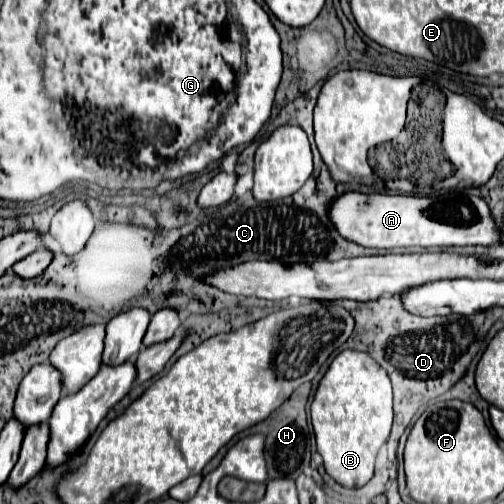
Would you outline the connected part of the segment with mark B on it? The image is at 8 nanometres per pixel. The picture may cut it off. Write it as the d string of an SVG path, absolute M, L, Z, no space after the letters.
M343 350L319 382L311 404L311 424L325 472L345 488L361 488L373 478L375 458L393 422L393 396L387 372L365 352Z

